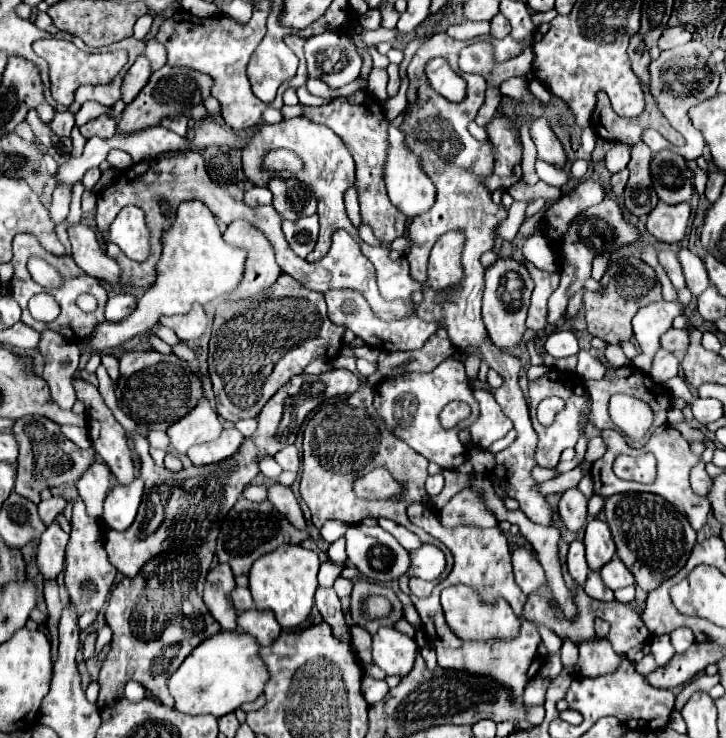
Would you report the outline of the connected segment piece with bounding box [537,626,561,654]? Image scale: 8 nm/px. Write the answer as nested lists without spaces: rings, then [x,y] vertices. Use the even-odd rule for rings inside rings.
[[[543,626],[537,628],[541,632],[541,638],[543,638],[543,644],[547,648],[547,654],[555,654],[559,648],[561,648],[561,638],[555,636],[551,630],[545,630]]]

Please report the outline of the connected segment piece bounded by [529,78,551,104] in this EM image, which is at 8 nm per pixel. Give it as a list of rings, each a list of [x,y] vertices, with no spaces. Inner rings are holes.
[[[531,78],[529,80],[529,88],[531,88],[531,92],[545,104],[545,102],[549,102],[549,98],[551,98],[551,94],[549,94],[549,90],[537,80],[537,78]]]

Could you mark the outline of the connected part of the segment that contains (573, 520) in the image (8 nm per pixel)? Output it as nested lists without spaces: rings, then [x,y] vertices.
[[[565,490],[559,500],[559,516],[569,532],[579,532],[587,520],[587,498],[577,490]]]

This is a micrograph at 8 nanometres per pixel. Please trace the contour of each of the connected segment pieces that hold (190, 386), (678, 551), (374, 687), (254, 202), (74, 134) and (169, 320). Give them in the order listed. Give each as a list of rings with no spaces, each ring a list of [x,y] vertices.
[[[155,350],[149,352],[127,352],[119,358],[119,382],[117,382],[117,404],[119,408],[131,416],[135,422],[147,426],[149,430],[167,430],[175,420],[181,420],[191,408],[195,408],[195,402],[199,402],[201,396],[201,380],[191,374],[187,364],[175,354],[159,354]]]
[[[621,492],[605,498],[603,512],[617,546],[617,556],[635,576],[635,584],[645,592],[655,590],[685,566],[695,546],[697,532],[665,498],[657,494]]]
[[[369,674],[363,678],[363,694],[365,694],[365,700],[369,704],[381,702],[387,692],[389,692],[389,686],[387,686],[385,680],[375,680]]]
[[[251,186],[245,192],[245,202],[247,206],[263,206],[263,204],[271,204],[271,190],[269,188],[259,188],[259,186]]]
[[[76,125],[74,126],[73,130],[71,131],[70,138],[72,140],[71,154],[80,156],[83,152],[83,149],[84,149],[87,139],[83,138],[83,136],[81,136],[79,127],[77,127]]]
[[[193,304],[189,314],[181,314],[181,316],[161,316],[159,324],[175,330],[175,334],[183,340],[197,340],[203,336],[205,328],[207,328],[207,316],[201,304]]]

